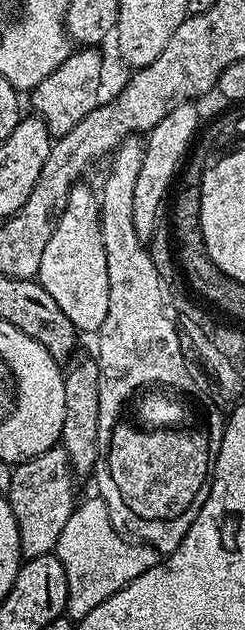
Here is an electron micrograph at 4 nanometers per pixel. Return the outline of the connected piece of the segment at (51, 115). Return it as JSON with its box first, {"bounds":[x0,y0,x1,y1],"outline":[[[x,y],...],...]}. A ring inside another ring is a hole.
{"bounds":[30,47,103,138],"outline":[[[95,47],[76,48],[65,63],[57,67],[57,71],[45,75],[45,79],[30,90],[34,116],[42,119],[52,138],[69,135],[69,131],[73,131],[73,127],[77,127],[77,123],[81,123],[81,119],[101,103],[99,88],[103,85],[103,57],[99,52]]]}

